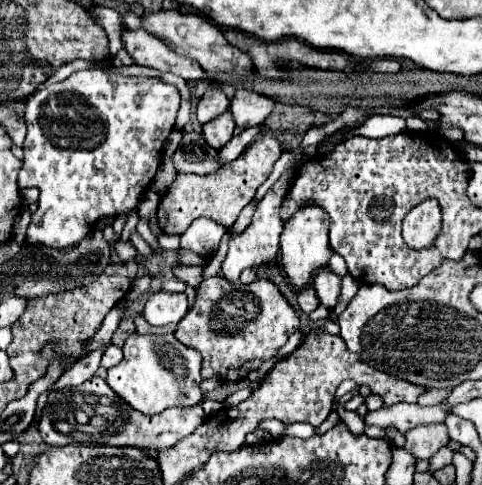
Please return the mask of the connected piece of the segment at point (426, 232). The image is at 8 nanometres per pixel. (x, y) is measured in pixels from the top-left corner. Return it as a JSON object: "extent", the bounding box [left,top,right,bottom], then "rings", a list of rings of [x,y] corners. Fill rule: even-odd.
{"extent":[403,199,441,249],"rings":[[[427,199],[407,213],[403,221],[403,239],[413,249],[431,246],[441,227],[441,209],[435,199]]]}

